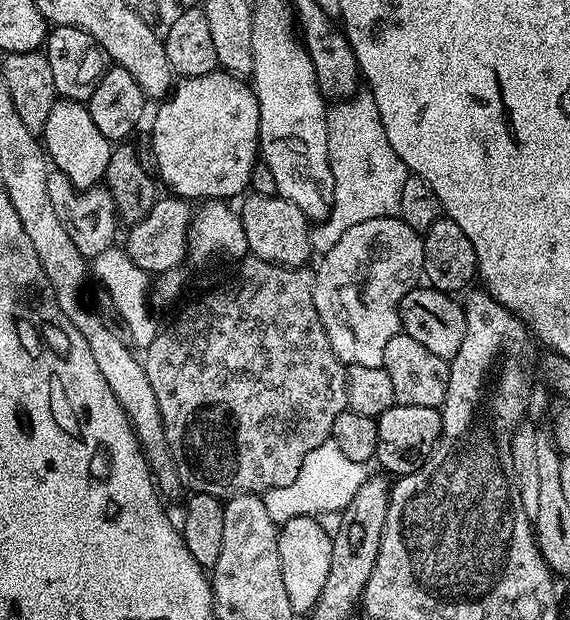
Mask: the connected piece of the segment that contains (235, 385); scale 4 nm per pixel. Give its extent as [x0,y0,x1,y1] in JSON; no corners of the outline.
[142,255,348,498]

